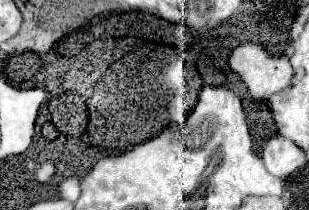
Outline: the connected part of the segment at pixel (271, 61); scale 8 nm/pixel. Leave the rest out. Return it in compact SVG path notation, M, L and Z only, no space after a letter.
M252 42L234 48L230 68L242 78L250 96L256 100L266 100L284 90L292 80L292 66L286 54L272 56Z

